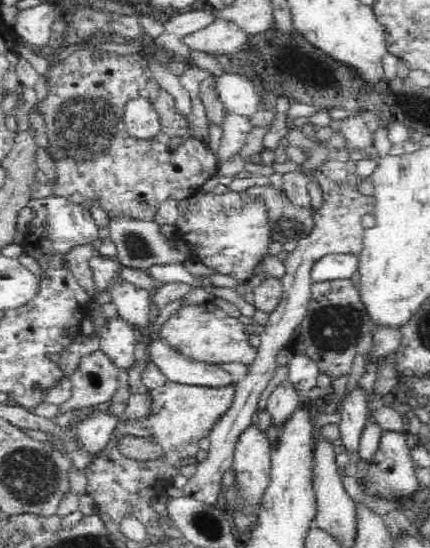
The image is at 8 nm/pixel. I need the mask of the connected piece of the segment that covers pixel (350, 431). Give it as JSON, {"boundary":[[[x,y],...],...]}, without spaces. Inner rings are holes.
{"boundary":[[[354,387],[350,395],[343,399],[339,430],[342,440],[340,451],[349,455],[358,450],[362,429],[366,425],[366,395],[360,387]]]}

